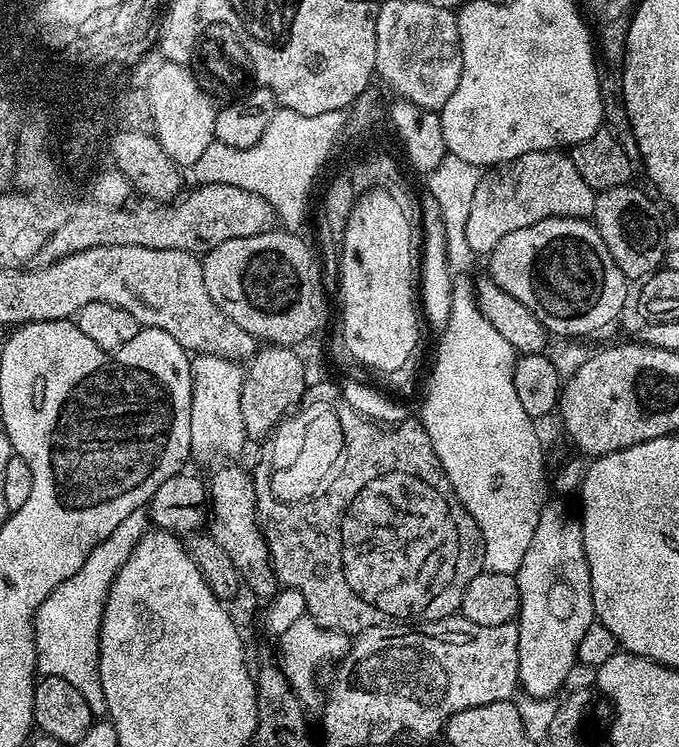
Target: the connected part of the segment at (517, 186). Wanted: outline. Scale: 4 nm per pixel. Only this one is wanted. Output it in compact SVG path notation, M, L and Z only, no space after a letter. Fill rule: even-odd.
M560 150L522 154L481 175L466 218L466 242L470 242L472 252L491 254L506 234L534 226L534 222L555 216L591 217L595 201L596 192L574 170L571 155Z

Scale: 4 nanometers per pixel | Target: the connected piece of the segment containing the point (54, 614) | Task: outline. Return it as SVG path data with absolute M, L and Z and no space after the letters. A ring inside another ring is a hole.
M144 508L134 510L134 514L126 514L126 518L118 522L114 534L90 550L78 574L70 574L70 578L66 578L62 586L54 589L36 611L37 673L41 677L53 676L62 678L62 682L70 682L70 686L74 686L74 690L86 698L86 706L90 706L92 715L96 718L103 717L108 710L106 694L102 694L102 682L98 674L104 603L118 570L126 558L130 558L134 546L149 528L150 521Z

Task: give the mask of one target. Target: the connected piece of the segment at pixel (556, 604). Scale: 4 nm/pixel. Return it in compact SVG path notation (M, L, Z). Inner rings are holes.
M549 499L538 518L538 530L530 542L530 550L522 558L522 566L514 573L520 591L518 613L518 681L519 687L535 698L552 698L559 688L568 682L570 666L578 663L578 642L582 642L586 630L594 622L592 591L590 590L590 566L586 562L586 550L582 538L580 517L560 500Z

